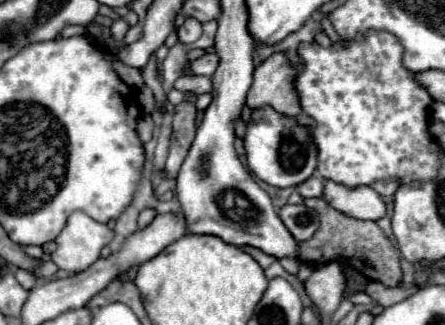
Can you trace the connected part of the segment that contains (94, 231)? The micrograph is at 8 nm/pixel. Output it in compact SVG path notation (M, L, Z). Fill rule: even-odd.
M77 211L59 233L57 249L51 253L51 259L59 269L81 273L99 259L101 249L109 245L111 239L113 231L107 225L97 223L89 215Z

